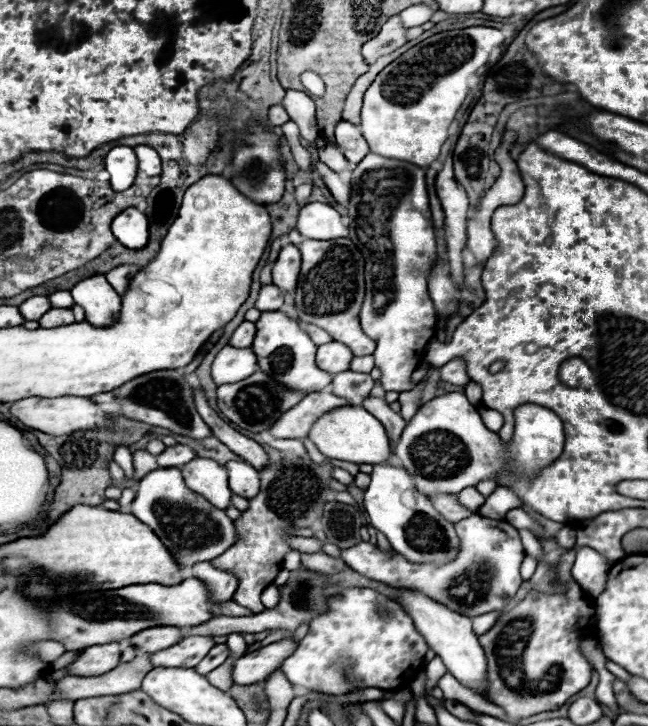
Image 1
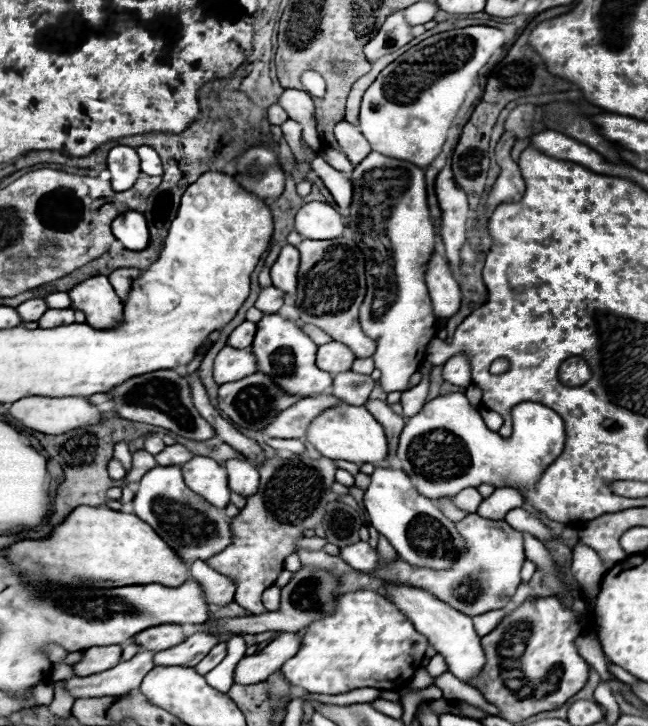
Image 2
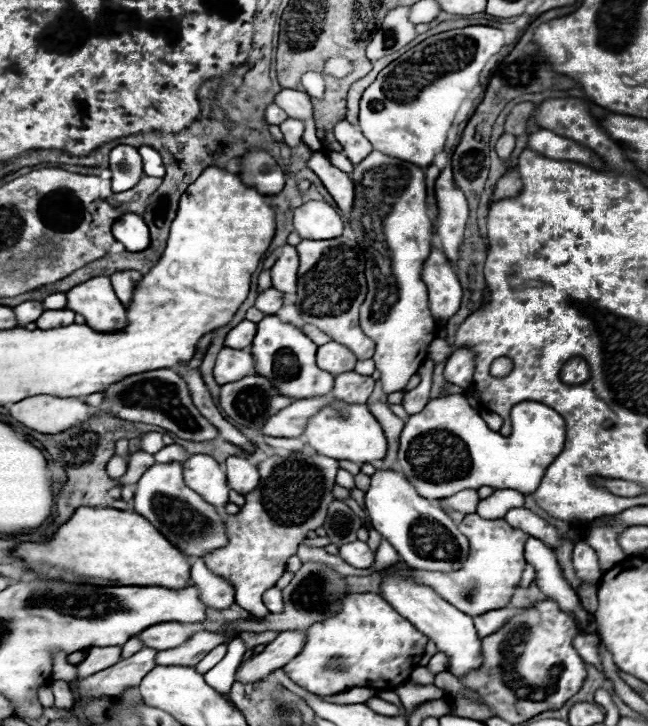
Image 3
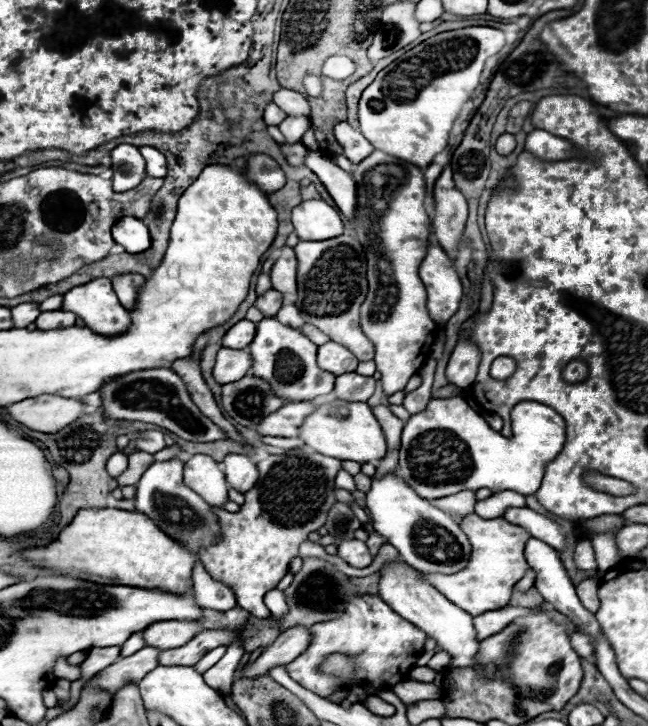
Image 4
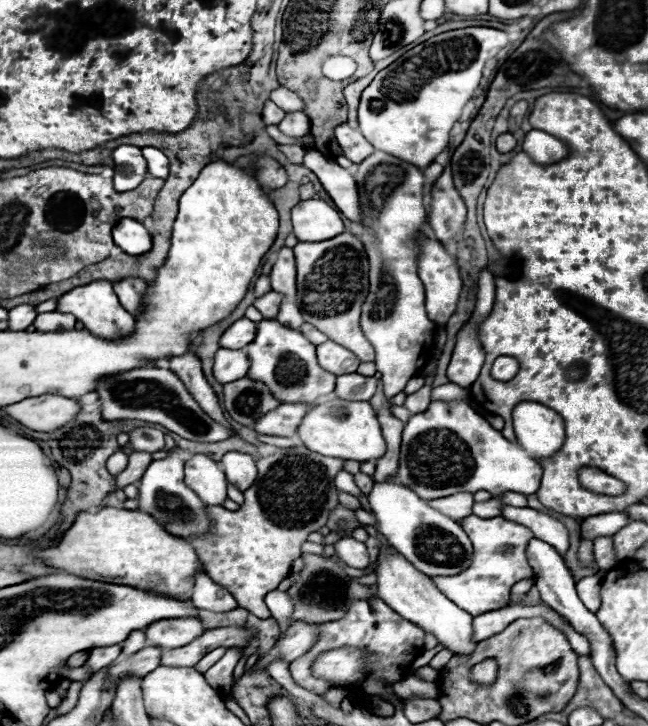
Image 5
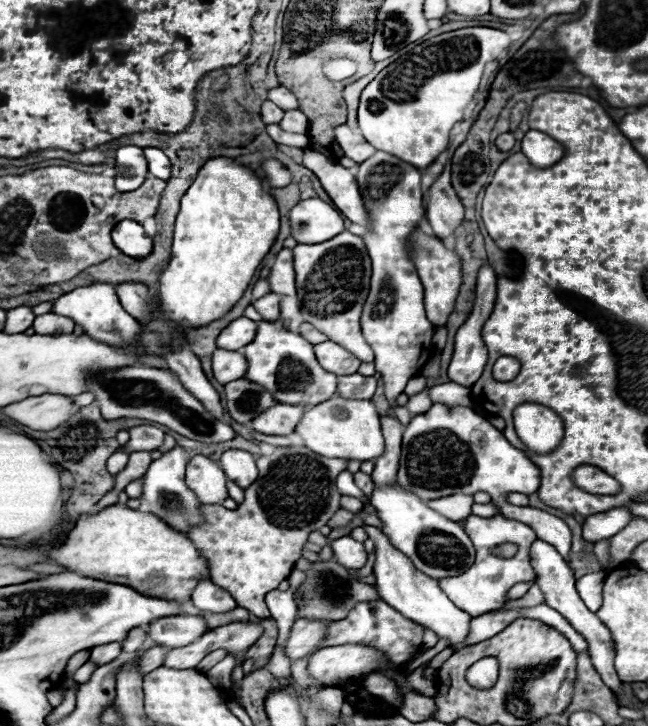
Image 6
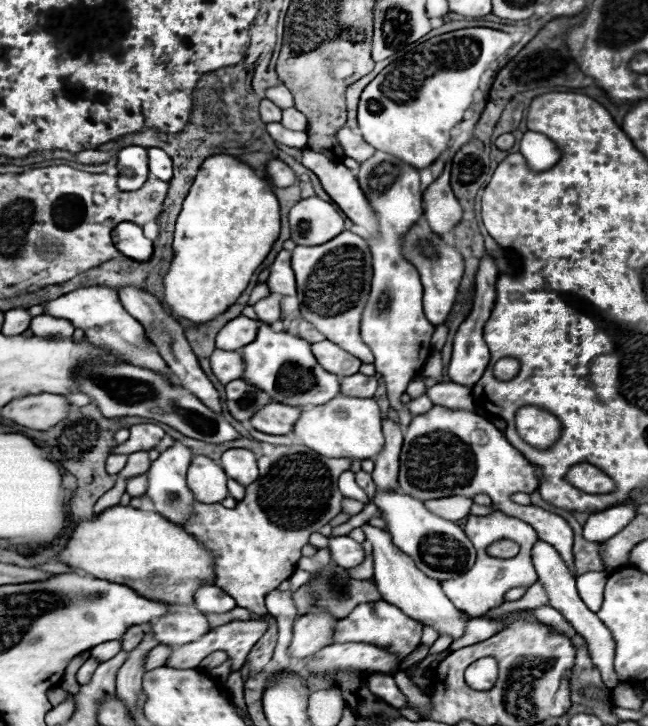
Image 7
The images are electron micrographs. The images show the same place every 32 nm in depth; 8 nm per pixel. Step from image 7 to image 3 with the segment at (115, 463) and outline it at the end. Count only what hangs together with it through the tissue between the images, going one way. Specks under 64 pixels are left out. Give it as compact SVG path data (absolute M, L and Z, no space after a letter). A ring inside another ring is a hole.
M112 456L108 462L108 474L112 478L120 478L126 472L126 460L120 456Z

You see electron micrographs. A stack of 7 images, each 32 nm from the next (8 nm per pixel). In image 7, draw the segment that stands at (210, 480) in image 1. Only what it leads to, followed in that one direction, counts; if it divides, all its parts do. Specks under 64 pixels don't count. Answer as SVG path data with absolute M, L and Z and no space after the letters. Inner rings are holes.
M206 456L192 458L186 474L186 484L196 500L202 500L204 504L222 502L228 496L226 480L228 476L218 466L218 462Z

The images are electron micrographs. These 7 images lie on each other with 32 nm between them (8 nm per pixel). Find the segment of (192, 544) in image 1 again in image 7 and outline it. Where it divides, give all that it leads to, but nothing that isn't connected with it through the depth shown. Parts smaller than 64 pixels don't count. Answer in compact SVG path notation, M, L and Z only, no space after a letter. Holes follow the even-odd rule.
M174 440L174 444L164 450L160 454L158 460L152 462L150 466L150 480L148 480L148 490L146 490L146 496L152 500L152 510L162 514L164 518L176 522L176 524L184 524L186 518L190 516L190 504L194 502L194 496L192 492L186 488L186 482L184 482L184 476L186 476L186 468L190 466L190 460L192 460L192 452L188 446L184 446L182 442Z

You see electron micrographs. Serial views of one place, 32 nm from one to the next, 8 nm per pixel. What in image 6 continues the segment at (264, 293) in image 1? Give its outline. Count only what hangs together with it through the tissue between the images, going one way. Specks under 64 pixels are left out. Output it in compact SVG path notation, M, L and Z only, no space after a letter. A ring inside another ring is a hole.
M274 292L262 296L262 298L256 300L252 306L254 306L256 312L262 316L262 320L276 322L278 316L280 316L280 296L274 294Z

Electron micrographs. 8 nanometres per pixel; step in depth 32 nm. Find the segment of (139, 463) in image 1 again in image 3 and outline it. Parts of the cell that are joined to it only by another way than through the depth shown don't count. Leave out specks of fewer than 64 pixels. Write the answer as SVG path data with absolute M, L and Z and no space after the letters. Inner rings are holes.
M134 452L130 454L130 462L128 462L128 470L126 474L120 478L120 484L136 484L142 476L142 472L146 472L146 468L150 468L154 464L154 456L148 452Z

